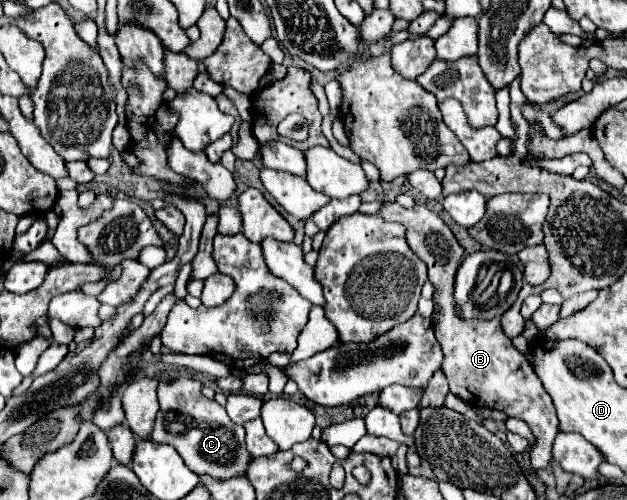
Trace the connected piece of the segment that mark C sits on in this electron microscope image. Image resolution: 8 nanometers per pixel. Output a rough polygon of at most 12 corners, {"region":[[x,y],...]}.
{"region":[[190,378],[158,384],[152,440],[198,476],[244,476],[244,428]]}

